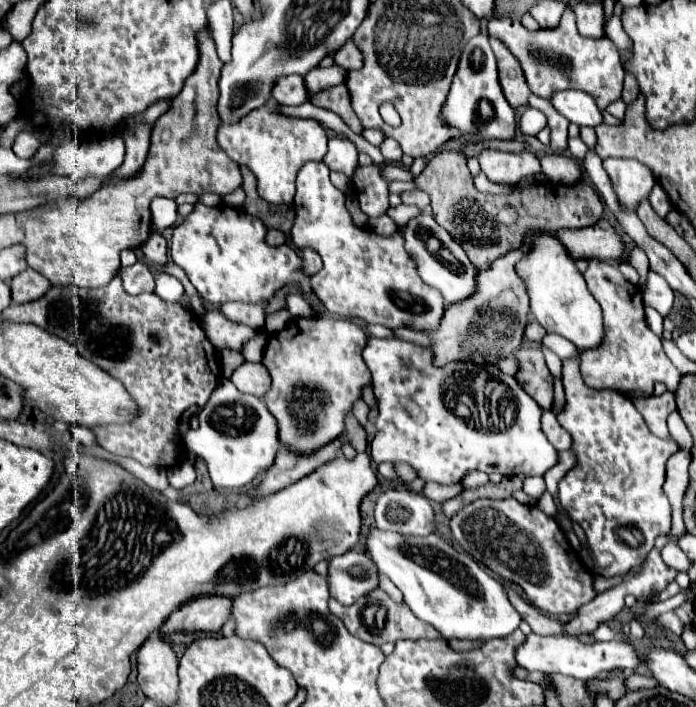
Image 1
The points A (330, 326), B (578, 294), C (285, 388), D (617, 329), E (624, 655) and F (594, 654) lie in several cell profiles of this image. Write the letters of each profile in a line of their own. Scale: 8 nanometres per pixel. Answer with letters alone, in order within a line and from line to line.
A C
B
D
E F

